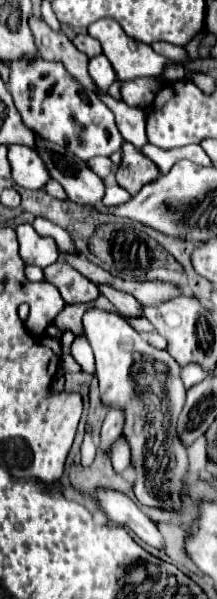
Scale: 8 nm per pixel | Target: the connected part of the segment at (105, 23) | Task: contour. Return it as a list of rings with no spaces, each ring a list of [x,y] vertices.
[[[101,18],[89,26],[89,34],[101,42],[103,54],[109,58],[119,80],[143,76],[159,76],[165,66],[179,64],[157,54],[149,44],[127,38],[113,18]]]

